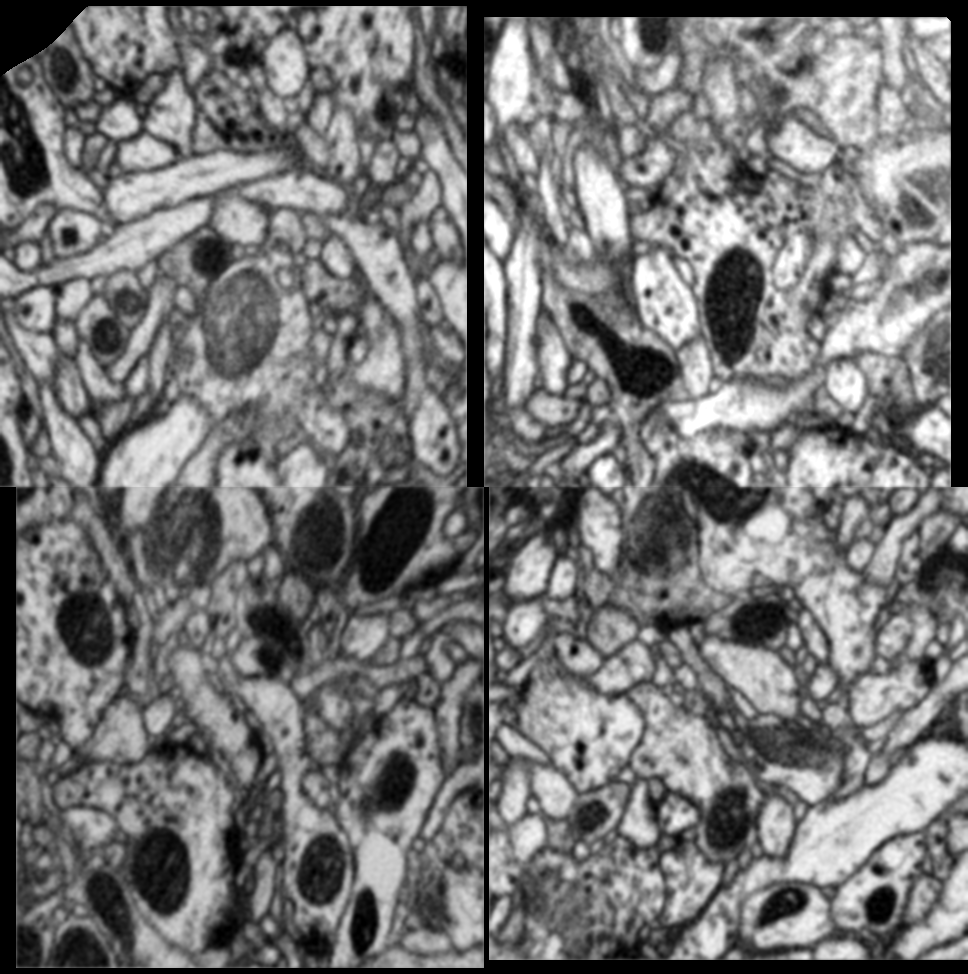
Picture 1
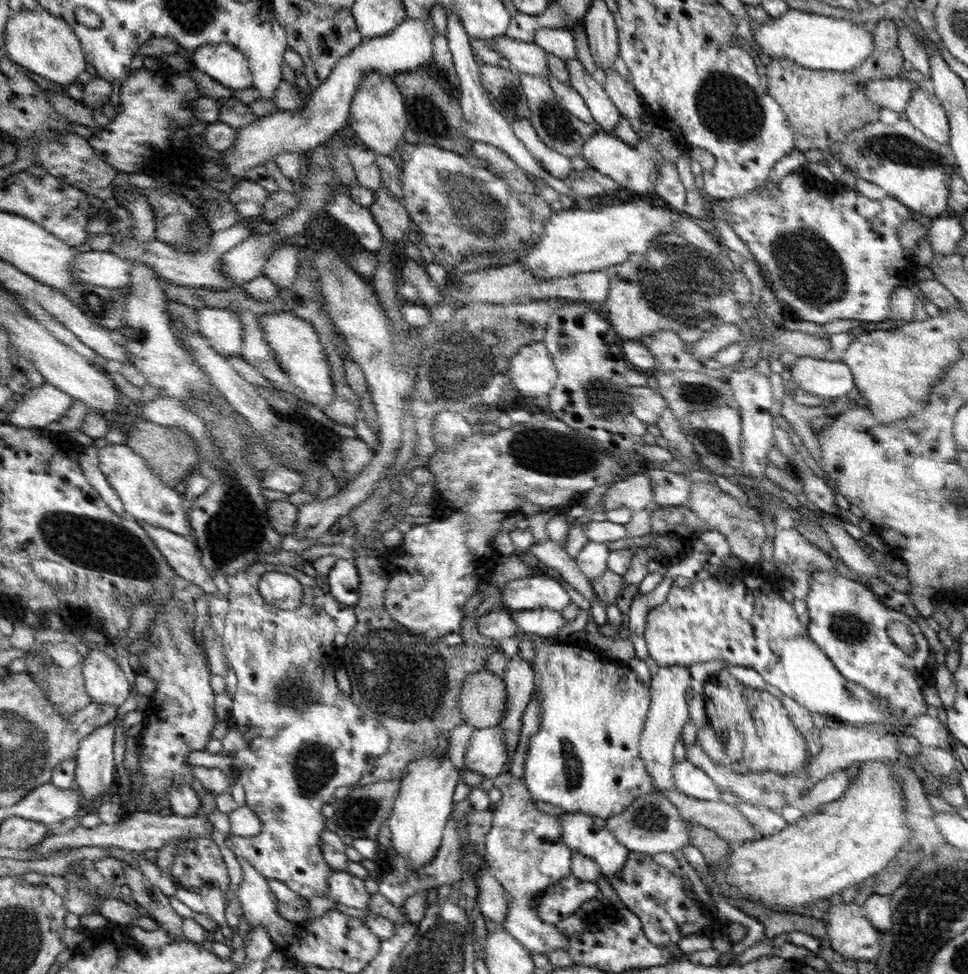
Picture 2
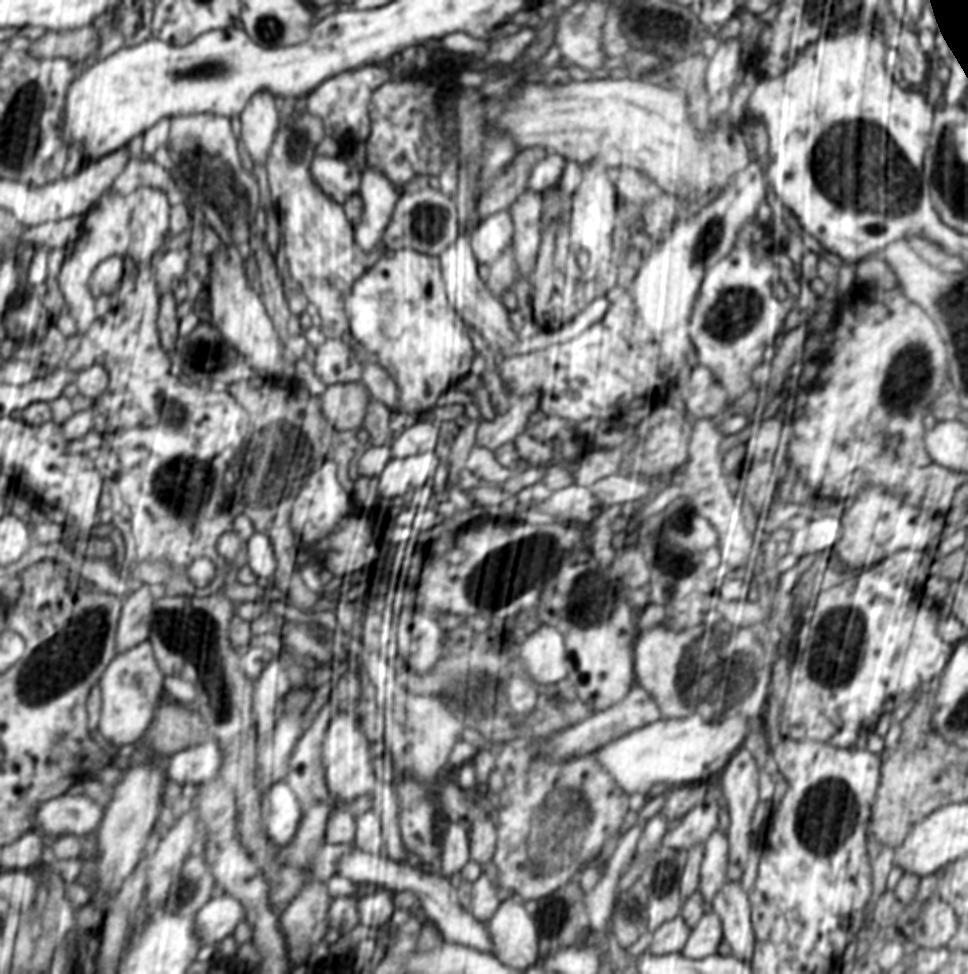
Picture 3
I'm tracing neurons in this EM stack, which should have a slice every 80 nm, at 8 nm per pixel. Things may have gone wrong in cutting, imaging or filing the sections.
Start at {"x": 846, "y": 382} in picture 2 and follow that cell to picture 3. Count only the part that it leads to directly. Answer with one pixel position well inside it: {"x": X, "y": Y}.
{"x": 817, "y": 535}

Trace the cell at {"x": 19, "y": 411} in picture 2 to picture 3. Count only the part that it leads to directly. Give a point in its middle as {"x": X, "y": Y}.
{"x": 78, "y": 815}

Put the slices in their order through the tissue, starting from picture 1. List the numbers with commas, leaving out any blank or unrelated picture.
1, 3, 2

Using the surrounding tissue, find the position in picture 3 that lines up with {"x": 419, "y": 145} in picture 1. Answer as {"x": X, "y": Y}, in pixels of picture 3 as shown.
{"x": 327, "y": 903}

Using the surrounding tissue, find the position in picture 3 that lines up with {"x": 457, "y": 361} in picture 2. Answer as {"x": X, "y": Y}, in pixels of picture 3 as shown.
{"x": 470, "y": 699}

